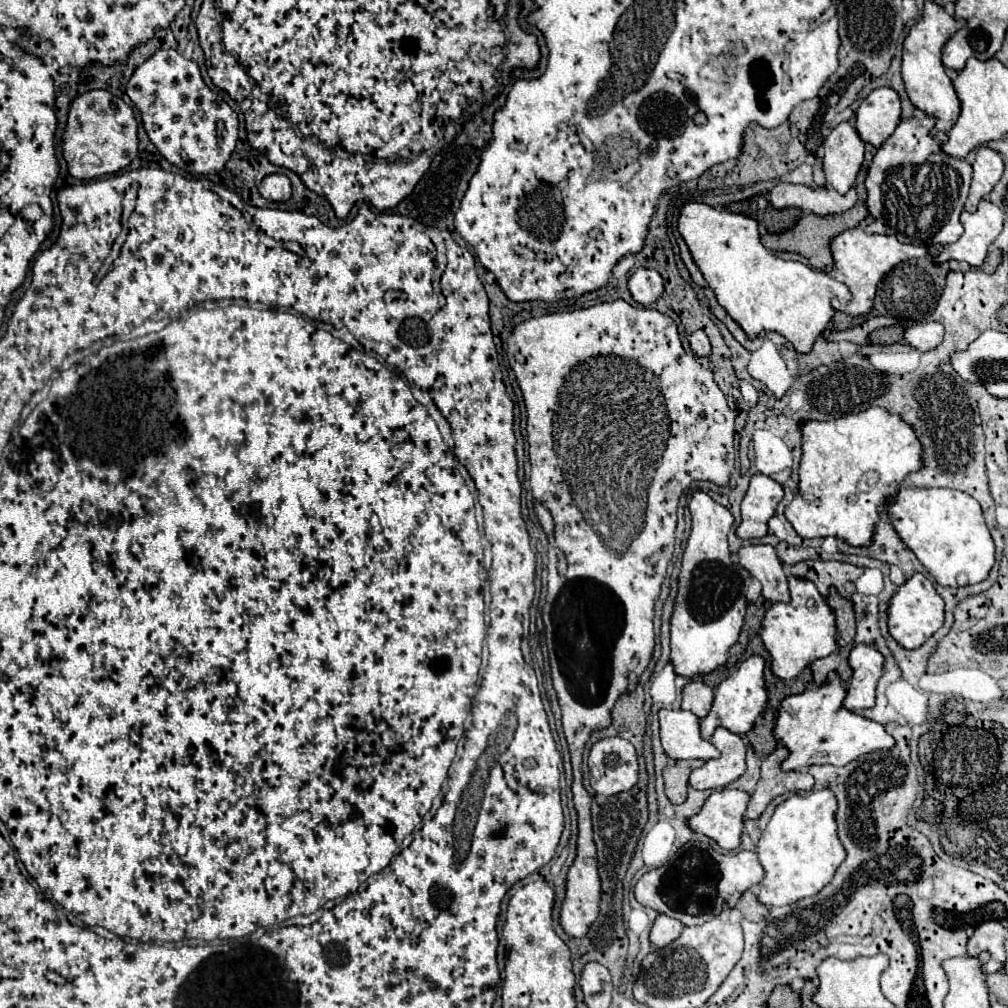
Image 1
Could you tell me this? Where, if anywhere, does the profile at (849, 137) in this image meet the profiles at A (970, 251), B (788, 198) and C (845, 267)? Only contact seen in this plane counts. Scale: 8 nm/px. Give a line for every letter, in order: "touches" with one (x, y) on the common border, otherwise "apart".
A: apart
B: touches (838, 191)
C: apart

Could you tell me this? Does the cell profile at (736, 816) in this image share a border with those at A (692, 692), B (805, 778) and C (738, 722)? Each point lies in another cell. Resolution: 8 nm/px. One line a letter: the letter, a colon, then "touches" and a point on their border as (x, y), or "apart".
A: apart
B: touches (746, 806)
C: apart

